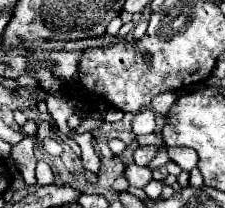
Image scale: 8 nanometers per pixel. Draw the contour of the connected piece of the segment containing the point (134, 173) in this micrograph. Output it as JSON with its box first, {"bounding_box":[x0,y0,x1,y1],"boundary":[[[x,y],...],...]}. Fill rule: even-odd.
{"bounding_box":[123,163,153,189],"boundary":[[[129,163],[129,165],[125,167],[123,175],[125,175],[125,179],[129,181],[131,187],[139,187],[139,189],[143,189],[143,187],[153,179],[149,167],[139,167],[139,165],[135,165],[135,163]]]}

